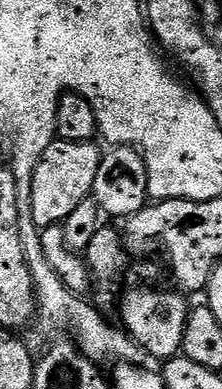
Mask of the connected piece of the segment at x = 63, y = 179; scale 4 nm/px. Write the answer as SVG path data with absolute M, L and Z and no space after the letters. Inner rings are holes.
M55 140L46 147L42 159L32 176L32 221L36 227L60 225L75 211L78 203L82 203L92 195L94 179L98 176L98 163L102 156L99 144L83 141L70 143L69 141Z

